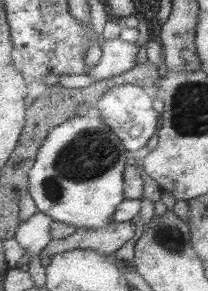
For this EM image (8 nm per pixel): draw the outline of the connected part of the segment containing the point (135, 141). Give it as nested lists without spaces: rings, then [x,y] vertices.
[[[124,84],[107,91],[106,95],[100,99],[97,106],[97,113],[102,116],[104,124],[112,128],[112,132],[120,137],[124,146],[129,152],[138,152],[148,144],[148,140],[158,134],[161,128],[161,115],[154,110],[155,95],[151,90],[144,89],[134,84]]]

